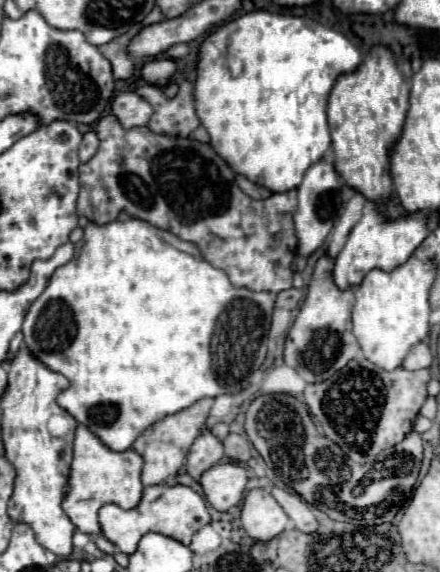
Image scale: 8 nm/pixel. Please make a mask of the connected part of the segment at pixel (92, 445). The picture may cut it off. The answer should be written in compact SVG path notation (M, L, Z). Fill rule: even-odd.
M77 426L75 432L75 448L73 448L73 464L69 478L69 492L63 500L63 510L77 530L85 534L101 534L99 526L99 508L105 504L117 504L125 510L135 508L143 498L143 482L141 482L143 458L135 450L113 452L99 442L95 434L91 434L85 426Z

